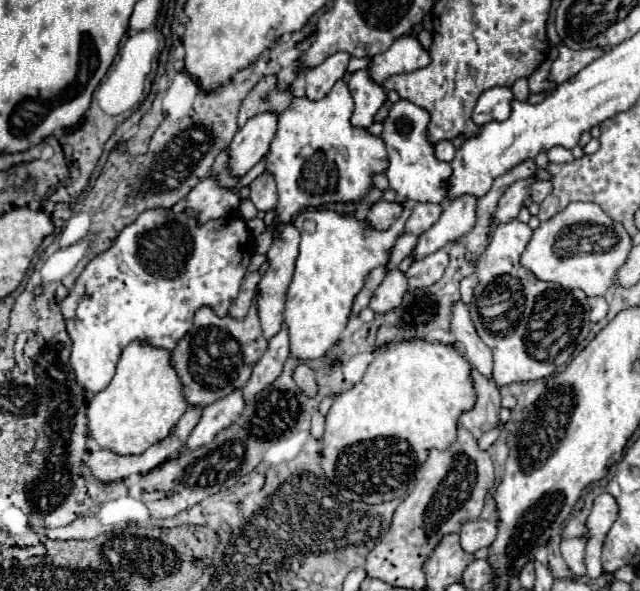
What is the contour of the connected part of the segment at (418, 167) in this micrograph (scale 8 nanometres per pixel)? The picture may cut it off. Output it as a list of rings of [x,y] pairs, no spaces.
[[[399,100],[397,104],[393,104],[389,116],[385,118],[385,128],[381,134],[389,154],[389,168],[385,176],[389,178],[389,186],[399,196],[405,196],[407,200],[413,202],[433,202],[443,206],[451,202],[449,192],[445,192],[445,180],[449,180],[451,168],[447,162],[439,162],[435,158],[433,146],[425,136],[427,124],[429,124],[429,114],[423,108],[407,100]]]

